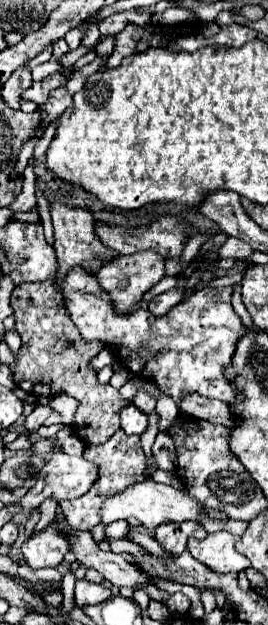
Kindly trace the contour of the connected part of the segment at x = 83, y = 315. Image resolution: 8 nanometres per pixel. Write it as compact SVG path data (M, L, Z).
M83 267L69 271L59 287L71 321L79 327L83 341L103 341L105 345L113 345L119 349L127 369L143 379L153 379L159 389L171 395L177 403L187 391L197 391L209 399L225 403L235 399L233 387L223 377L223 367L231 363L237 339L243 335L241 319L231 307L231 287L205 287L175 305L163 317L153 317L147 309L137 309L131 315L115 313L109 295L97 285L93 275L83 271Z

